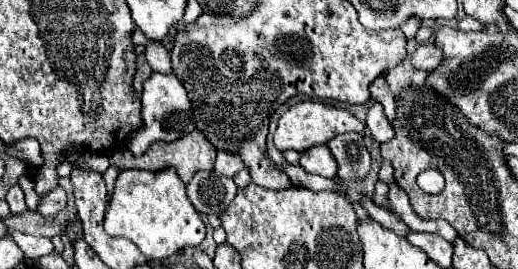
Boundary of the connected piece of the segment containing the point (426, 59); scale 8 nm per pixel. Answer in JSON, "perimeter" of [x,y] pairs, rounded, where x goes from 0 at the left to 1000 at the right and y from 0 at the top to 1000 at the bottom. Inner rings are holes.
{"perimeter":[[[815,160],[795,212],[795,242],[819,264],[834,264],[838,249],[846,249],[846,234],[853,234],[853,190],[846,190],[846,175],[830,160]]]}

